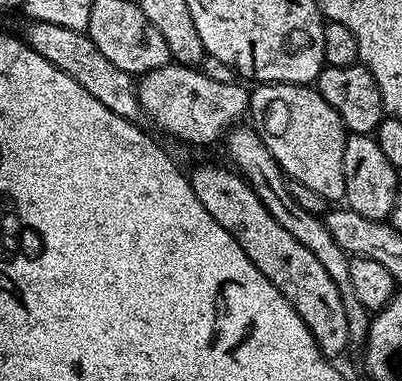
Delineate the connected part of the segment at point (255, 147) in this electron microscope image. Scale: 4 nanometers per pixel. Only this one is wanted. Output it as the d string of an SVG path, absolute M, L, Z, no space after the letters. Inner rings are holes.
M245 123L238 124L225 134L224 145L226 151L229 152L230 159L233 160L232 168L244 177L246 183L255 191L255 195L259 195L263 207L267 207L270 215L284 229L291 231L291 235L295 235L295 239L299 239L299 243L303 243L303 247L307 247L307 251L311 251L311 255L315 255L315 259L319 259L319 263L323 263L323 271L327 271L327 275L331 275L331 279L335 282L335 287L339 287L339 295L343 299L343 312L347 315L349 324L350 346L364 346L365 340L369 338L371 313L370 310L363 307L363 303L359 303L359 295L355 295L355 287L351 283L349 254L343 251L343 247L339 247L339 243L335 243L335 239L331 239L331 231L325 229L324 220L318 214L303 211L303 207L299 207L299 203L295 203L295 199L291 199L289 181L285 172L281 170L279 163L271 155L271 151L267 151L267 143L263 143L263 139L257 134L256 129Z

